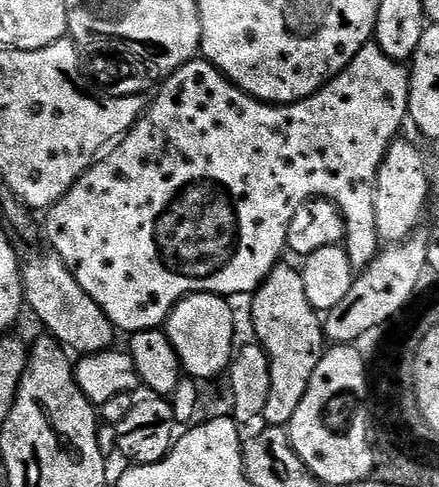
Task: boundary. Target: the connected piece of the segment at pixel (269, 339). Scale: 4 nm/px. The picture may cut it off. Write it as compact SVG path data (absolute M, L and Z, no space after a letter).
M285 265L274 266L272 272L257 287L251 298L253 301L253 330L257 333L255 338L265 350L270 362L271 388L263 420L266 425L284 427L289 424L291 416L295 416L295 411L298 410L303 396L307 393L307 384L311 384L311 376L315 376L315 368L327 346L322 315L311 308L307 300L307 292L303 292L303 276L300 269L296 265L294 267Z

